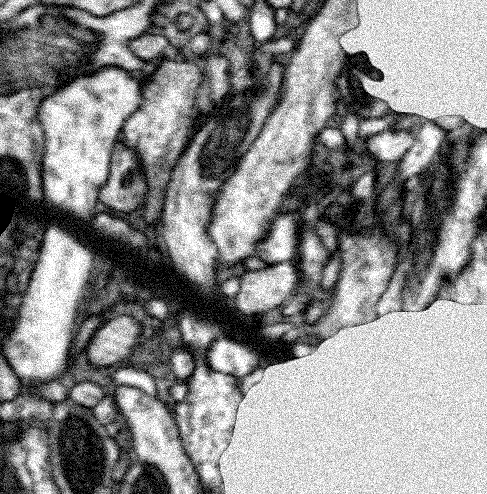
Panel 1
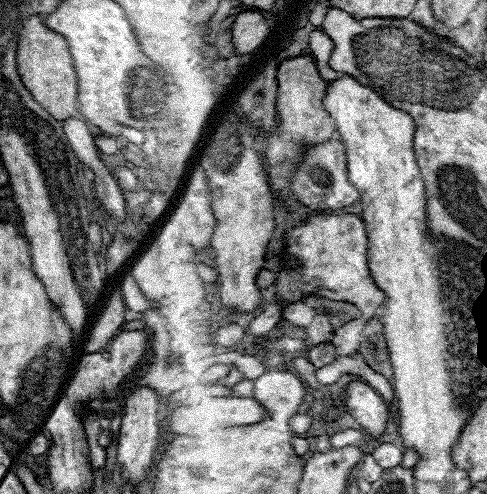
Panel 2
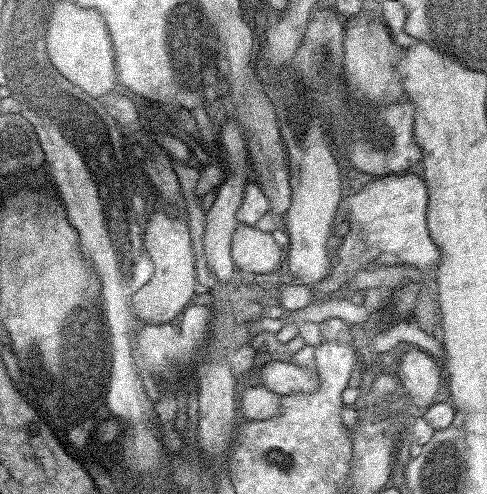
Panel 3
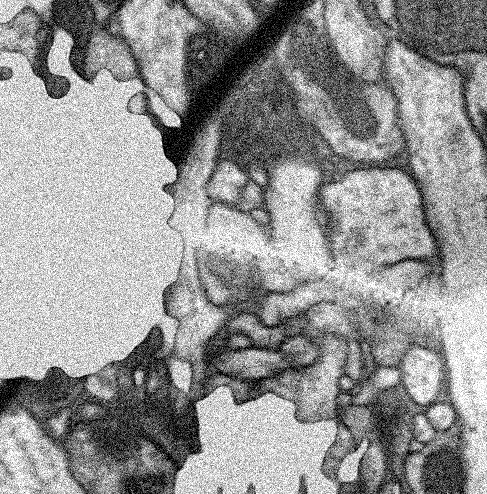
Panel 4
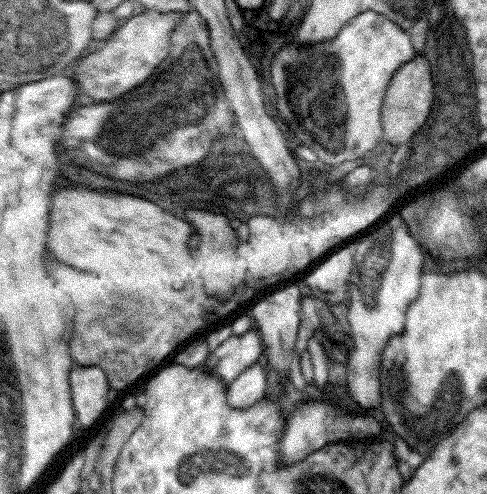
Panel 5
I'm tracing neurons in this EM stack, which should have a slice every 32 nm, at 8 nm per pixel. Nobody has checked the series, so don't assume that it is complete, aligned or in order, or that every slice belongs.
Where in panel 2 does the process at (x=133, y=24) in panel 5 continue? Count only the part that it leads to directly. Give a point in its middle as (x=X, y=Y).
(x=301, y=113)

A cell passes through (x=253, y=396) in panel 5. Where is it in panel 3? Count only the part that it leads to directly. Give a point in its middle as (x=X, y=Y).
(x=260, y=403)

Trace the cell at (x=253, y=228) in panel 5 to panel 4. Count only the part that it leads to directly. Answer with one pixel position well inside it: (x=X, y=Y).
(x=224, y=187)

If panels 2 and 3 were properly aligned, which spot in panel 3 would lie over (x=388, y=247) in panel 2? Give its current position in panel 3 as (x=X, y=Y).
(x=448, y=205)

